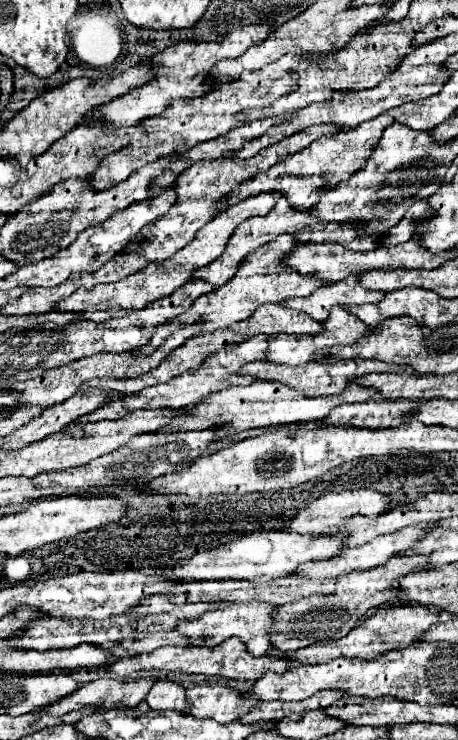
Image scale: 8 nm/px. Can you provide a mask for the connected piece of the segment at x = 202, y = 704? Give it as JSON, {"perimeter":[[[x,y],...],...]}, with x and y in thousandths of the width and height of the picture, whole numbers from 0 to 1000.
{"perimeter":[[[428,926],[419,931],[406,931],[406,945],[415,947],[415,958],[402,961],[402,966],[441,969],[441,972],[467,972],[476,977],[502,977],[537,964],[563,947],[550,942],[533,945],[515,931],[489,928],[489,926]]]}

